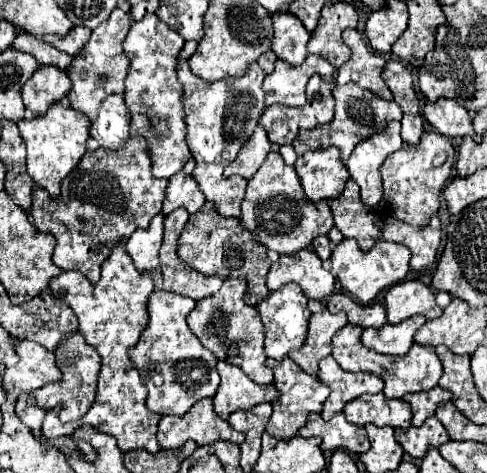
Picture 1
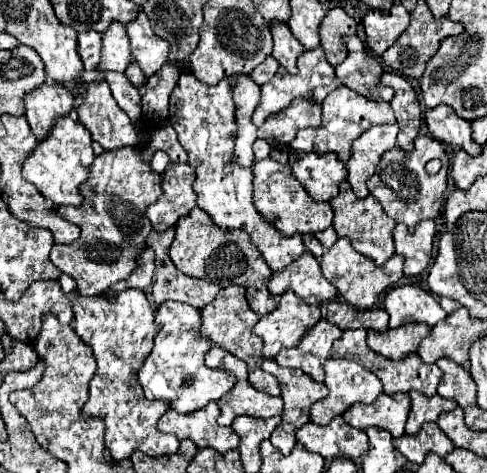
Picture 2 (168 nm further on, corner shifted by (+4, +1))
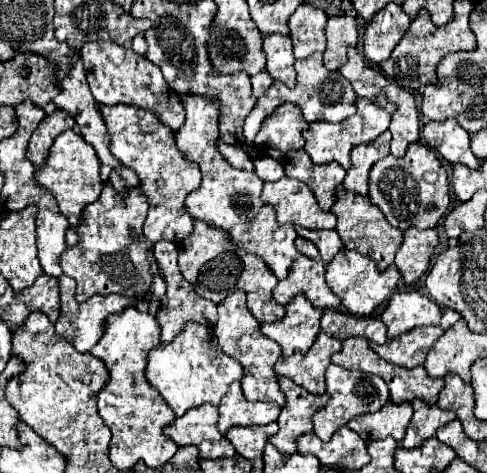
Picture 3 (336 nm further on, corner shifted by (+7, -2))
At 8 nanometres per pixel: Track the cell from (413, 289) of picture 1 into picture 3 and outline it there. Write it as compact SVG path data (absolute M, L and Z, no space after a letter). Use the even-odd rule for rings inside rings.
M419 292L395 294L381 314L387 326L387 336L397 338L417 326L437 326L441 320L441 308Z

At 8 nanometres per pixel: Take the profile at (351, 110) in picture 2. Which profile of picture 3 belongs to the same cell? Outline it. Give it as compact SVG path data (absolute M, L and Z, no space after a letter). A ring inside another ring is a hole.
M357 98L357 114L355 116L351 116L343 122L337 122L337 124L331 124L331 122L309 124L309 128L303 132L305 152L311 156L311 160L315 164L337 162L347 170L351 166L351 158L349 158L351 148L357 144L365 144L365 142L375 140L379 134L383 134L389 128L389 122L391 122L391 114L387 114L385 110L381 110L375 104L369 104L365 98Z

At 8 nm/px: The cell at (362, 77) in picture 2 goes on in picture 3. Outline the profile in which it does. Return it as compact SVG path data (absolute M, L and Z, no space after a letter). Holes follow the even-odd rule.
M357 50L349 52L349 60L345 66L341 66L341 74L353 84L353 90L359 98L367 98L369 102L387 108L387 98L383 92L389 84L387 78L375 68L371 68Z

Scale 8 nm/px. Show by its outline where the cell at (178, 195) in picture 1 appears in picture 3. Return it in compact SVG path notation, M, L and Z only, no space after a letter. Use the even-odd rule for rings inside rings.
M101 104L101 114L109 130L111 154L139 176L137 188L147 196L149 212L143 224L145 238L153 244L159 240L181 242L193 232L193 218L185 210L185 198L201 186L199 166L185 160L185 156L175 146L173 132L157 118L155 112L129 104Z

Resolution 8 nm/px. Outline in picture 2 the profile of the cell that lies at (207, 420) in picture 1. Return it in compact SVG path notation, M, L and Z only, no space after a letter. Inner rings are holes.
M208 403L206 407L186 415L168 409L158 421L158 431L172 433L178 439L192 439L200 449L212 447L218 453L236 449L240 437L232 431L232 427L218 425L216 419L218 419L216 403Z

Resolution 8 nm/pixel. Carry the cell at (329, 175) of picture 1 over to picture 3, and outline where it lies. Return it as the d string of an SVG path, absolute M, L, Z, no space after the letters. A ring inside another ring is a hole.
M291 150L279 162L283 164L285 174L289 178L305 182L313 190L321 210L325 212L331 210L335 202L335 190L345 178L345 170L339 164L335 162L323 166L313 164L313 160L307 156L305 150Z

